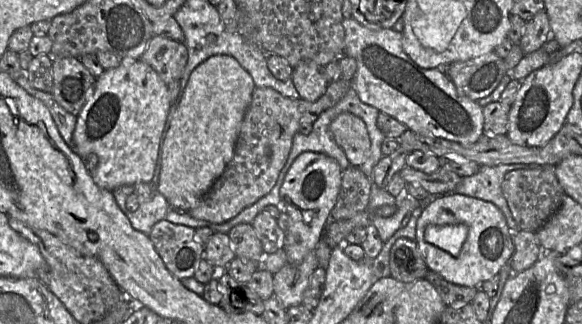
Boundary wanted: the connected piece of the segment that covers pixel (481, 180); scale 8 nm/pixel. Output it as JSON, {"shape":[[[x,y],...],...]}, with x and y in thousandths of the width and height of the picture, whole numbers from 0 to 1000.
{"shape":[[[866,506],[854,512],[826,512],[825,525],[806,546],[794,549],[777,596],[840,620],[851,630],[866,660],[871,694],[880,716],[890,716],[888,688],[863,593],[863,562],[868,540],[892,522],[921,522],[924,506]]]}

